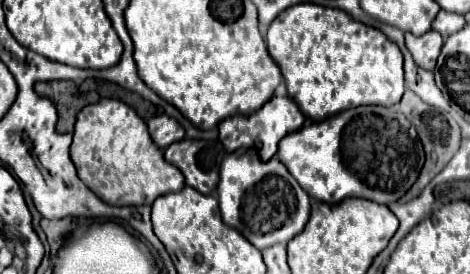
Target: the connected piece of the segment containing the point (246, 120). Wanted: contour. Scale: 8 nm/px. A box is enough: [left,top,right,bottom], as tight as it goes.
[220,96,306,162]

